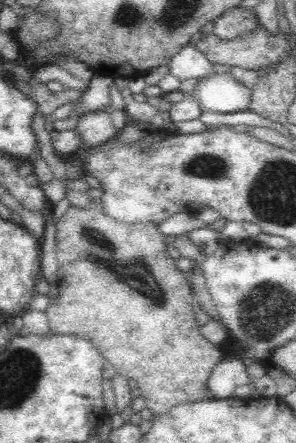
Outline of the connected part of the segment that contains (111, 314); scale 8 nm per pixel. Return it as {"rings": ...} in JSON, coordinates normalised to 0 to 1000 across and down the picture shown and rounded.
{"rings":[[[314,454],[291,470],[236,465],[216,488],[196,497],[193,524],[186,528],[189,582],[196,589],[193,650],[199,666],[182,686],[162,686],[152,707],[162,716],[162,731],[182,752],[257,756],[284,767],[301,767],[389,831],[395,844],[412,844],[439,858],[459,858],[473,894],[486,898],[493,921],[503,921],[520,935],[544,937],[568,930],[581,919],[615,910],[662,907],[672,903],[716,903],[709,883],[696,878],[696,862],[730,819],[750,808],[753,799],[736,786],[682,756],[676,749],[676,729],[662,722],[652,702],[652,684],[662,679],[642,646],[639,621],[608,612],[595,603],[591,587],[568,576],[561,567],[557,533],[541,526],[534,503],[473,501],[473,506],[436,506],[409,501],[365,488],[351,476],[348,460],[338,454]]]}

